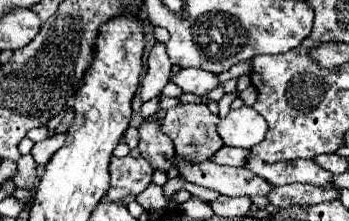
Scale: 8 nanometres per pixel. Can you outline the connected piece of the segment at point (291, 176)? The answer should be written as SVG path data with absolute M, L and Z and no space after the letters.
M250 153L244 167L250 173L266 179L274 187L288 185L288 183L310 183L310 185L332 189L332 173L324 171L310 159L264 163L254 153Z

